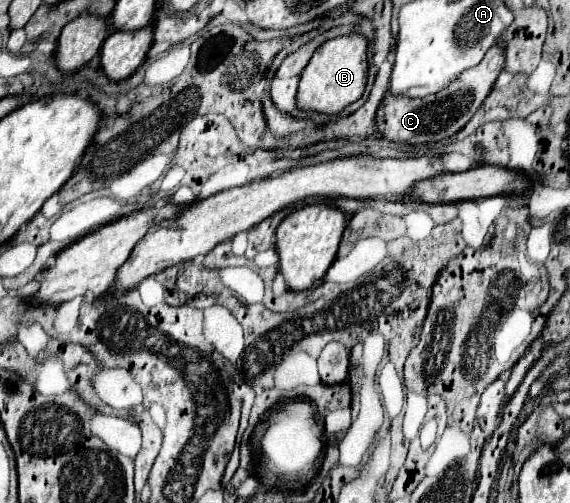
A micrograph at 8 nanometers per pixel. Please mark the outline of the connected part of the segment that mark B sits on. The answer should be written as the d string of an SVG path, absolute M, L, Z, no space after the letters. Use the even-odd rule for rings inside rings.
M348 34L348 36L326 40L312 54L308 66L304 68L304 74L300 76L300 86L296 94L298 106L314 112L338 114L348 104L356 102L366 88L366 76L368 76L366 46L368 40L362 34Z

